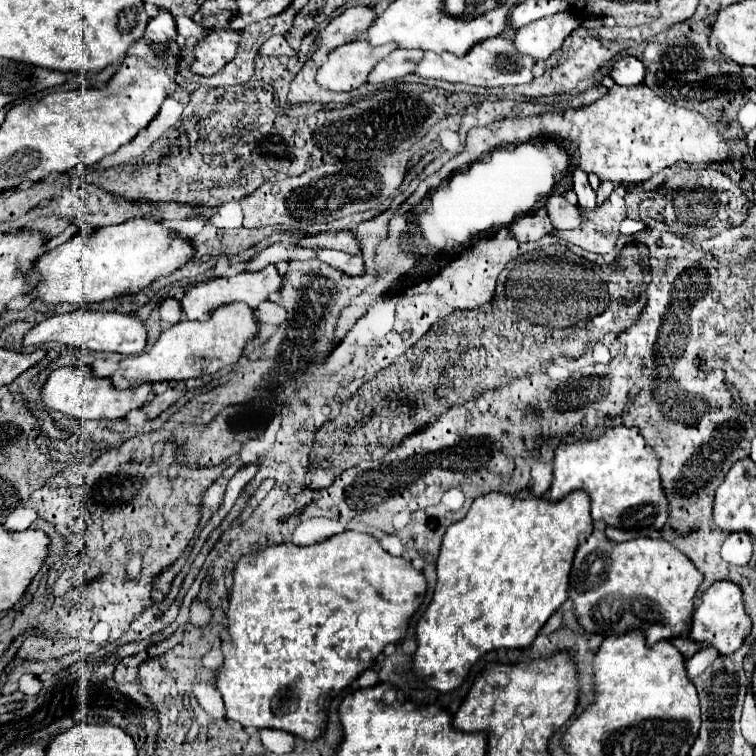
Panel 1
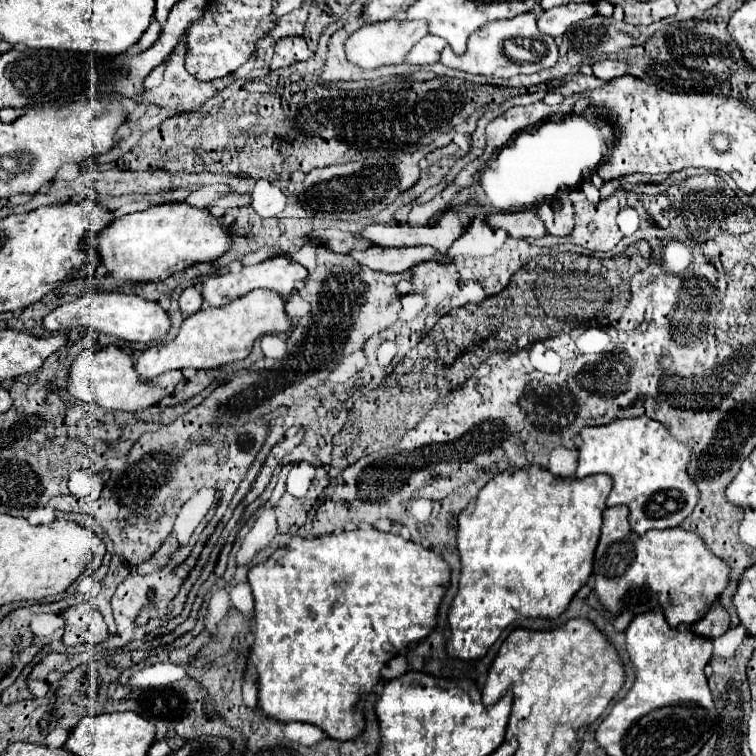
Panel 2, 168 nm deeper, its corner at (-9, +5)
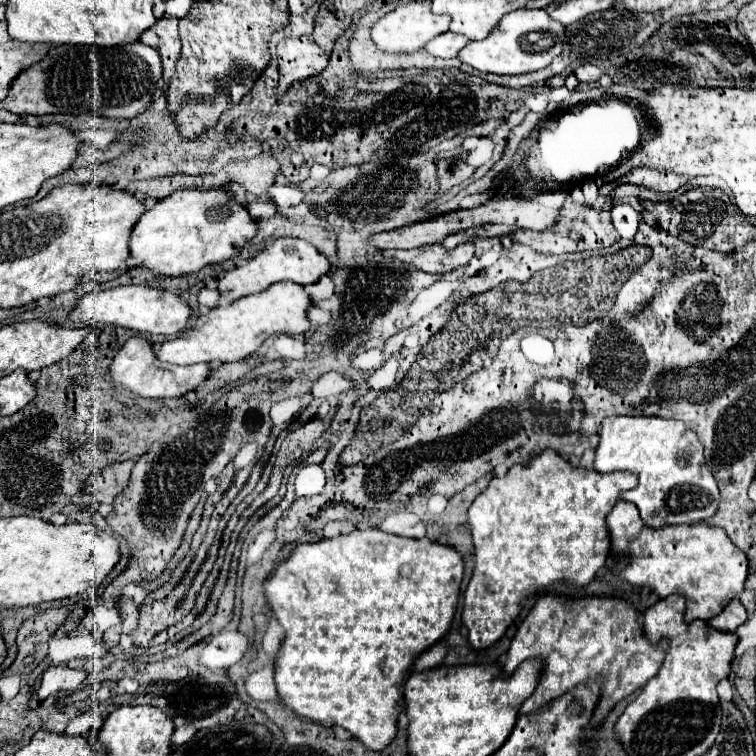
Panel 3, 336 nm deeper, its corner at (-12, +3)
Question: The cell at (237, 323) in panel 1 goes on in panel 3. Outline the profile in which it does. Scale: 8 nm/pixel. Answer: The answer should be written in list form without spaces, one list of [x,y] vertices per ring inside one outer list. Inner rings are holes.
[[[280,281],[262,293],[248,295],[228,305],[210,309],[206,315],[200,315],[196,325],[186,331],[186,335],[164,341],[156,349],[156,357],[162,363],[170,365],[194,365],[194,363],[232,363],[242,361],[252,355],[270,335],[274,333],[306,333],[310,323],[306,319],[306,307],[310,299],[302,285]]]

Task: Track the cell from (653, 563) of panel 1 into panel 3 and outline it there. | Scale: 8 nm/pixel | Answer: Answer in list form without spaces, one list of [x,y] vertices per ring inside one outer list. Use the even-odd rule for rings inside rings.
[[[618,501],[606,517],[610,531],[610,571],[632,587],[650,587],[660,599],[682,593],[686,595],[684,621],[716,617],[724,605],[744,589],[748,577],[746,555],[726,537],[718,527],[672,525],[660,529],[648,529],[638,517],[638,509],[632,503]]]

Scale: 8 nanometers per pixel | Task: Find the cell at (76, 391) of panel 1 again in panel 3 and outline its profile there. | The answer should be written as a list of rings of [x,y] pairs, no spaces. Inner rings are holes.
[[[130,337],[124,343],[124,347],[112,357],[110,381],[146,399],[166,399],[166,397],[182,397],[188,391],[192,391],[198,383],[206,379],[208,371],[210,369],[204,363],[192,365],[192,367],[172,367],[172,369],[166,365],[160,365],[152,353],[152,345],[144,337]],[[174,373],[178,373],[180,379],[174,379]]]

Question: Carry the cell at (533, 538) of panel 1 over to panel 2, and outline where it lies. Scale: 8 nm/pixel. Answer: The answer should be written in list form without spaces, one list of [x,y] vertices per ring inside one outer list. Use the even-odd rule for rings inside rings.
[[[533,465],[525,469],[509,467],[495,475],[475,499],[459,513],[459,555],[461,579],[459,591],[449,609],[451,637],[447,653],[451,657],[471,661],[483,657],[499,639],[501,631],[515,619],[549,617],[555,619],[571,603],[573,595],[587,583],[593,571],[593,555],[601,533],[601,513],[605,499],[613,487],[609,475],[589,475],[585,479],[555,477],[545,467]]]

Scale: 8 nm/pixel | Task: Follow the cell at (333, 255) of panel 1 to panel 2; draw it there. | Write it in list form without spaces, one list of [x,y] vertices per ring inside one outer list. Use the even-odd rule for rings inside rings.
[[[371,247],[367,251],[353,251],[351,257],[369,269],[385,273],[403,273],[425,261],[437,261],[443,265],[453,263],[451,257],[443,259],[433,247]]]

